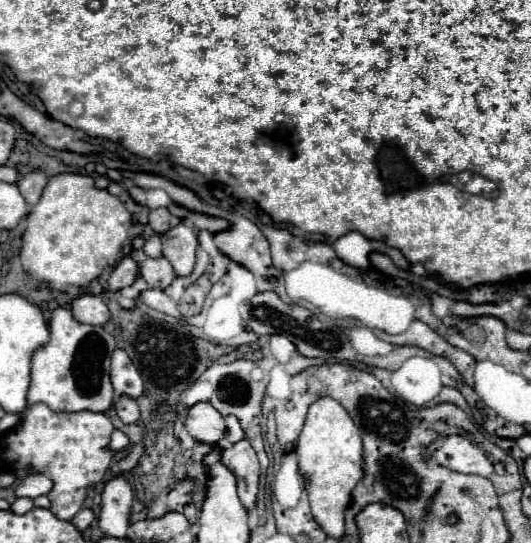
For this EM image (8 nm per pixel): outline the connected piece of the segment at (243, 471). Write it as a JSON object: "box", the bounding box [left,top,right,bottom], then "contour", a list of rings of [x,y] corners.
{"box":[222,439,258,511],"contour":[[[242,439],[230,449],[222,451],[222,463],[234,473],[238,483],[238,497],[242,505],[252,511],[256,507],[256,495],[258,495],[258,457],[252,445]]]}

